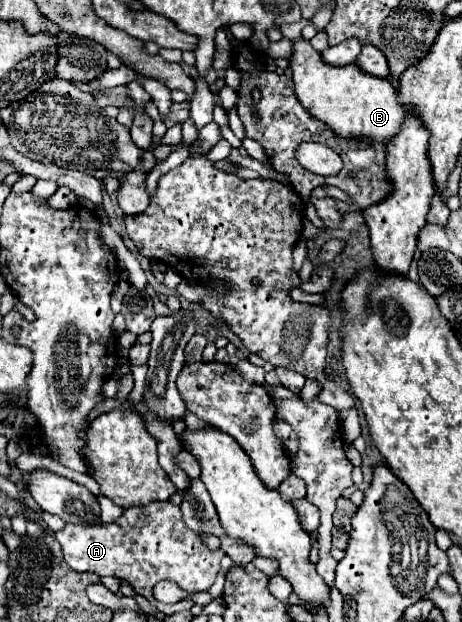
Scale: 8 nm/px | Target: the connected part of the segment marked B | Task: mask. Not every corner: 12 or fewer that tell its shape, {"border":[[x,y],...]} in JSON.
{"border":[[322,62],[290,68],[302,106],[340,134],[388,144],[404,110],[388,80]]}

